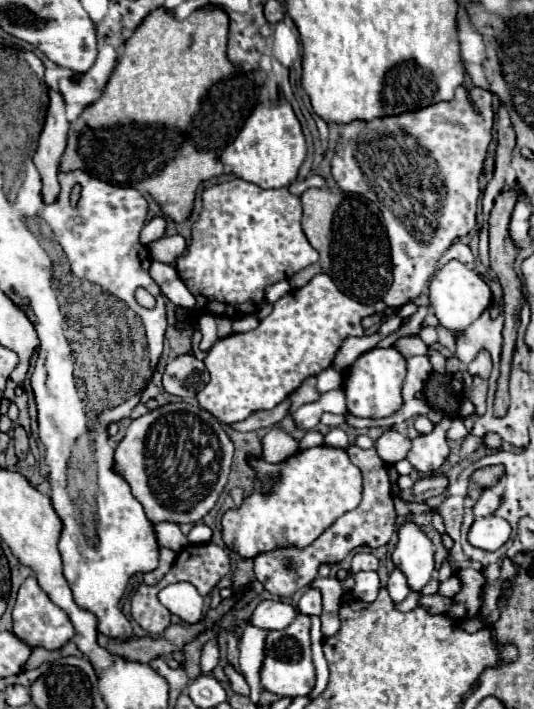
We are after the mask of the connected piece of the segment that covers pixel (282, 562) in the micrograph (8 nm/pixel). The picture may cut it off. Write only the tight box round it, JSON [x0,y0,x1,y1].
[254,445,396,597]

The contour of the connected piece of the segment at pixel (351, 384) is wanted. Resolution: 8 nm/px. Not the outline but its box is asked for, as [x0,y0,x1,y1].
[344,347,406,417]

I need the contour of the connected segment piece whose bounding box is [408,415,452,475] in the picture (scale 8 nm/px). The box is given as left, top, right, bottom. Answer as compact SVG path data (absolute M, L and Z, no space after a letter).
M448 415L442 417L440 423L434 425L430 433L418 435L412 439L412 449L408 453L408 461L422 473L422 475L432 475L436 473L442 463L446 461L450 447L446 439L446 431L450 429L452 419Z

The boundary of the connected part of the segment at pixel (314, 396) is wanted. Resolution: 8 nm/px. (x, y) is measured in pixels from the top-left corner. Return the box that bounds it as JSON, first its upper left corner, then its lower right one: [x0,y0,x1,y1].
[290,376,321,414]

